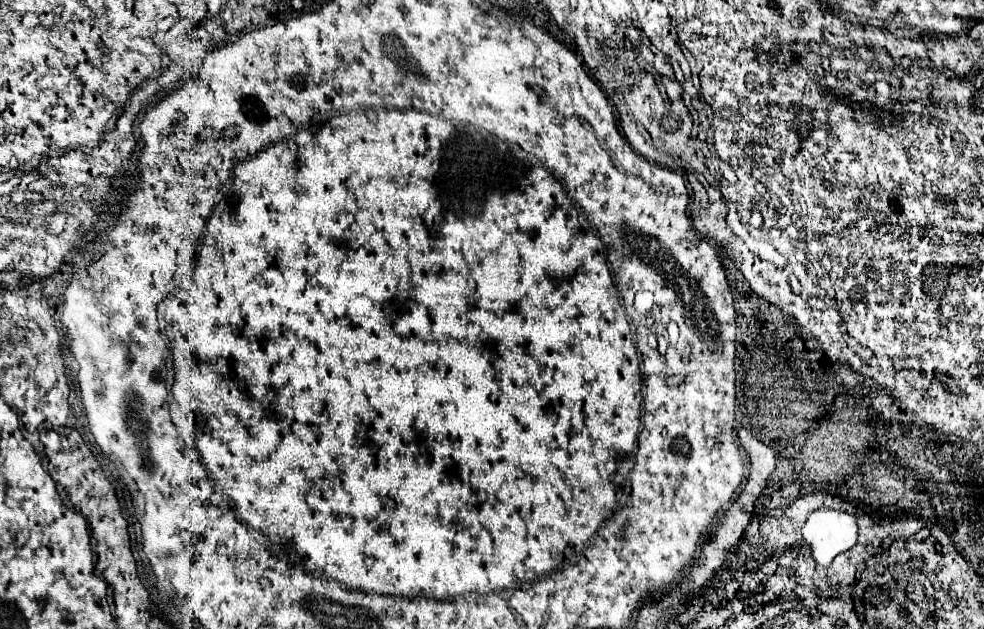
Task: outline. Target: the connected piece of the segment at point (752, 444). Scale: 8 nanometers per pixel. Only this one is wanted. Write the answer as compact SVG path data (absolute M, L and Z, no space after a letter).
M741 428L737 432L737 436L751 462L749 480L753 480L753 478L767 480L775 470L775 452L771 452L771 448L763 448L763 444L759 444L759 440L755 440L755 436L751 436L751 432L747 432L747 428Z

